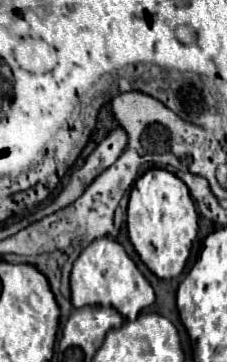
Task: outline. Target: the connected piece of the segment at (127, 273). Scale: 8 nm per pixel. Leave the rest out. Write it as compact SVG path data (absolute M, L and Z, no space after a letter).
M99 238L91 242L75 260L71 270L71 304L81 306L113 306L127 320L137 318L137 314L151 306L155 300L151 284L139 272L135 262L127 256L123 246L111 238Z

